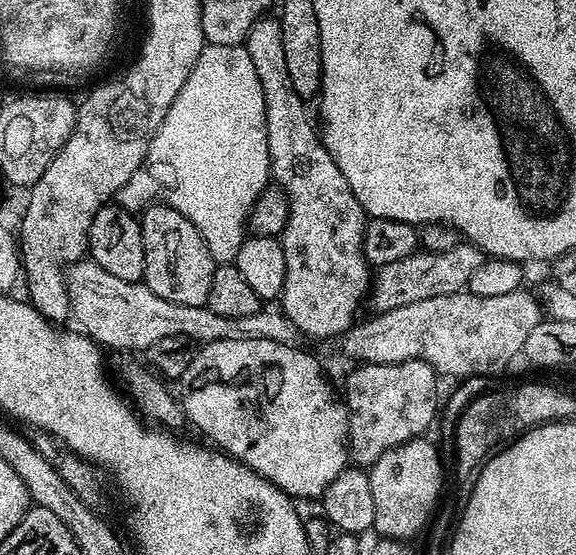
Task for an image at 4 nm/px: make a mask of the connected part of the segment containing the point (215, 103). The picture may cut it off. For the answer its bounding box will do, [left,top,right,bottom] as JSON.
[117,45,271,263]

